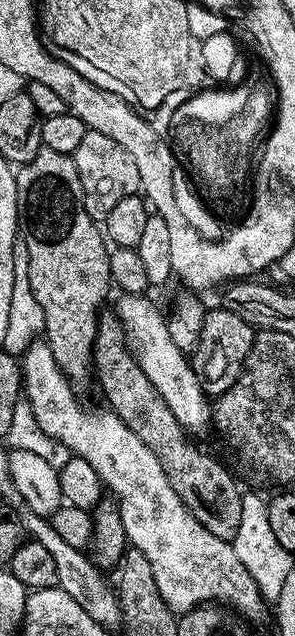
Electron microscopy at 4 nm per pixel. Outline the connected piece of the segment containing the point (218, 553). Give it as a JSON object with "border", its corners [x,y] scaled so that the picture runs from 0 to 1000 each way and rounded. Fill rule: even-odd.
{"border":[[[115,536],[95,542],[92,552],[71,560],[71,575],[78,621],[105,638],[136,676],[203,704],[231,703],[244,717],[302,725],[302,731],[315,731],[373,777],[380,772],[383,777],[403,778],[397,802],[431,840],[431,852],[478,869],[492,869],[492,876],[505,876],[532,926],[546,926],[546,939],[580,953],[583,961],[651,961],[705,945],[739,945],[756,951],[786,948],[814,961],[814,969],[841,967],[824,969],[841,975],[885,972],[898,953],[892,934],[871,926],[858,907],[844,907],[831,888],[803,882],[793,858],[766,847],[722,844],[722,838],[708,838],[708,832],[695,832],[695,825],[681,825],[681,819],[654,813],[654,807],[624,794],[614,781],[600,781],[586,763],[573,763],[573,750],[559,737],[546,737],[546,725],[532,725],[525,708],[492,700],[492,693],[478,693],[478,687],[464,687],[464,681],[451,681],[451,675],[437,675],[437,668],[424,668],[424,662],[410,662],[386,646],[346,643],[349,646],[329,648],[325,653],[292,646],[268,635],[268,627],[241,610],[251,608],[244,597],[214,588],[214,579],[193,574],[156,536]]]}

